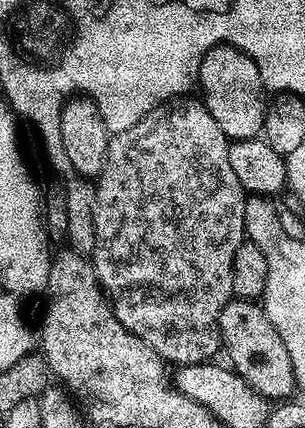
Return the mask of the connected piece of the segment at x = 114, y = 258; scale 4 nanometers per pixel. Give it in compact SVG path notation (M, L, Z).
M173 99L164 102L163 105L154 107L134 127L115 134L109 140L108 154L106 155L106 167L95 178L93 221L96 246L94 247L90 260L96 269L96 278L100 280L100 288L104 290L108 301L112 304L114 315L126 331L138 335L158 355L164 358L165 362L173 366L202 365L213 360L216 352L221 352L222 338L220 336L220 316L222 307L233 300L232 292L232 268L234 267L234 253L246 240L244 232L244 202L246 192L238 178L234 175L233 166L230 164L230 138L214 123L214 115L204 105L203 100L188 101L192 99Z

